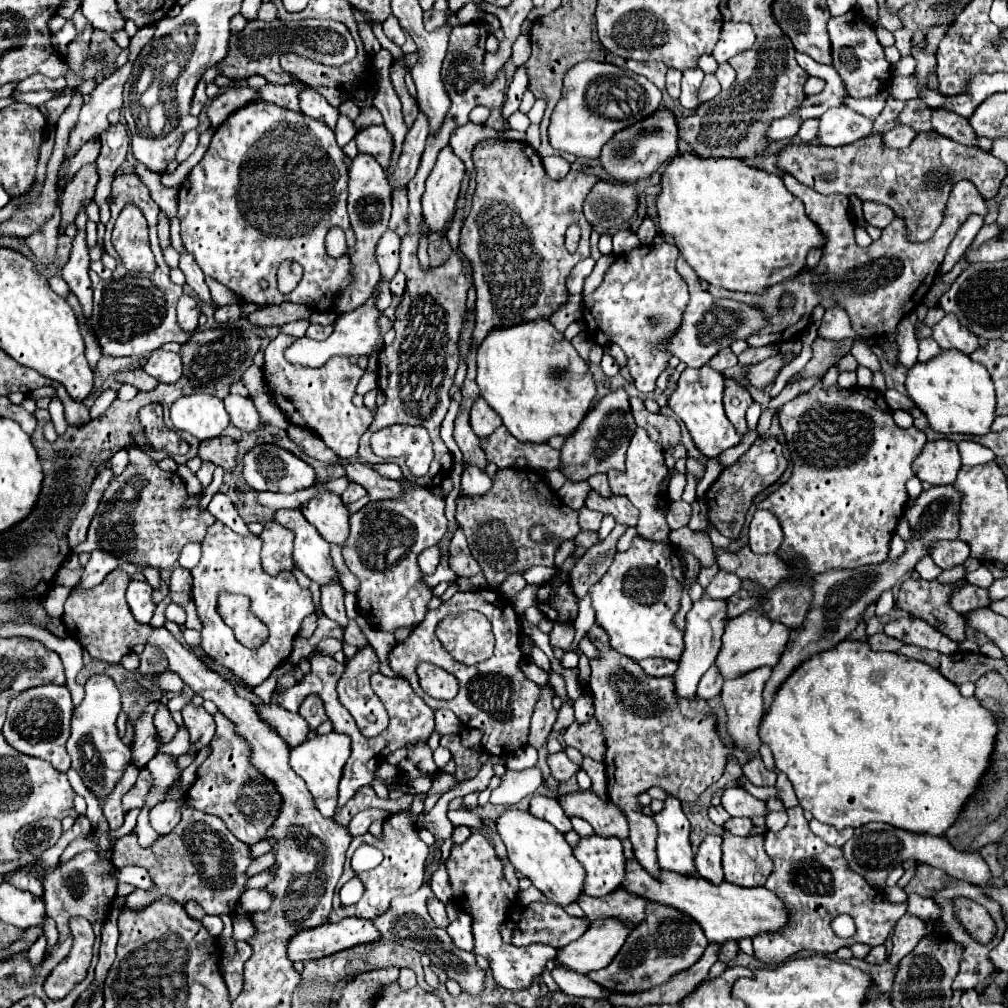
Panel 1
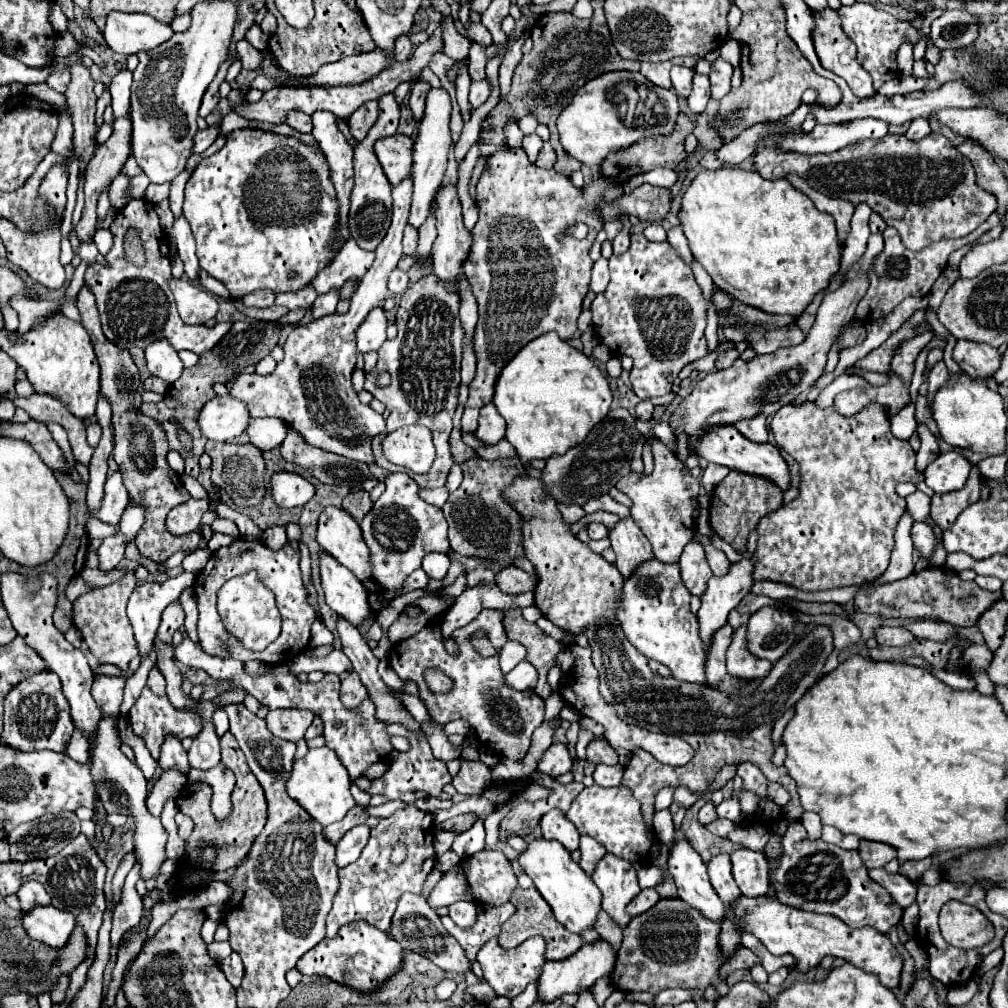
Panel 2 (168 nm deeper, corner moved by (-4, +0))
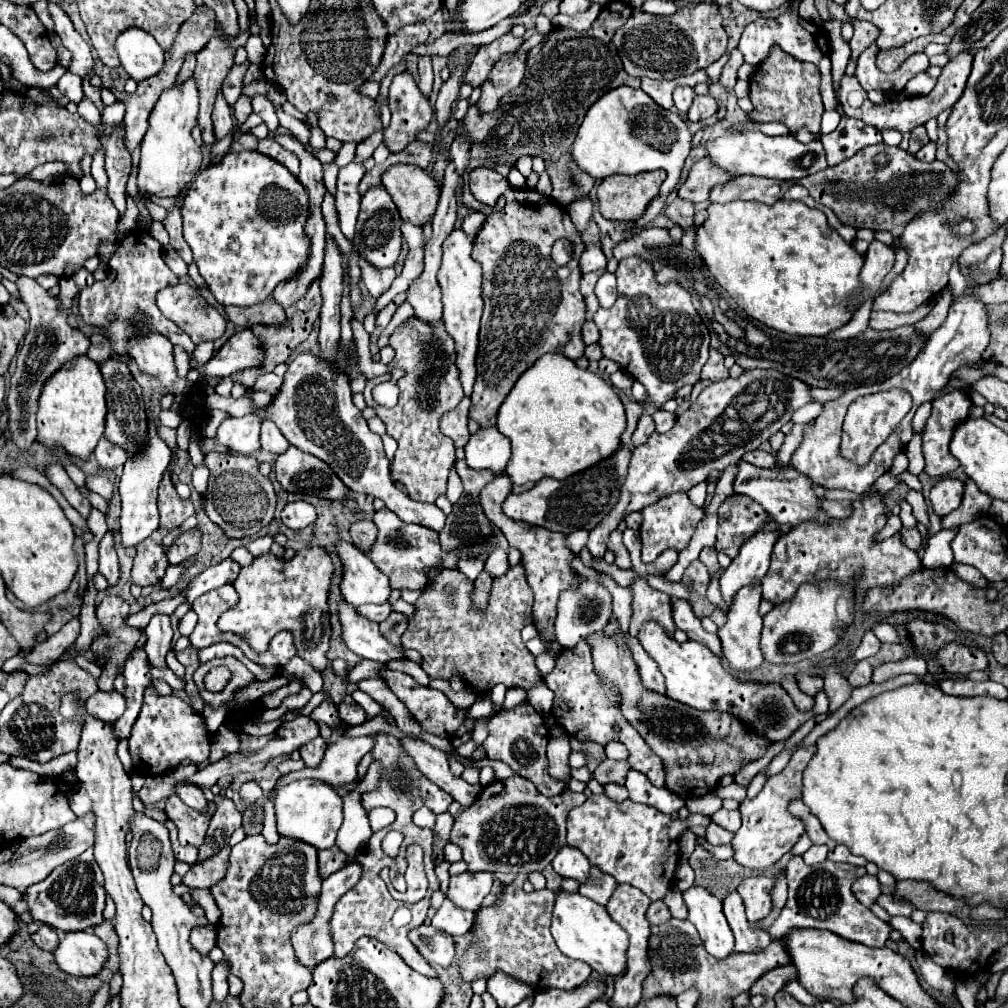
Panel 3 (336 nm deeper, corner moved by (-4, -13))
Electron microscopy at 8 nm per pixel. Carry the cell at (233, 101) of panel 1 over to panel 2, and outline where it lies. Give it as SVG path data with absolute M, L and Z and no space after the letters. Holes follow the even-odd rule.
M438 26L434 30L434 34L420 46L416 46L416 54L412 58L408 58L408 62L396 62L390 68L382 70L380 74L376 74L374 78L370 78L368 82L356 84L356 86L334 86L334 88L290 88L290 86L278 86L272 88L268 92L264 92L264 96L258 102L240 102L232 106L232 112L240 114L242 118L248 120L258 120L258 122L270 122L270 124L282 124L286 122L286 112L288 110L304 110L306 114L312 114L314 110L330 110L334 112L338 118L348 118L356 108L360 108L364 102L368 100L376 100L378 96L386 94L386 92L394 92L394 88L404 82L404 80L412 80L416 78L430 62L432 54L440 52L444 48L444 40L442 40L442 26Z

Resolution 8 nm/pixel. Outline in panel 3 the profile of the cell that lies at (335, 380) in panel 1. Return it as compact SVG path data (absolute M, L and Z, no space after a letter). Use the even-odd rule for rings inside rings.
M300 353L290 365L284 375L284 385L280 387L278 395L274 397L272 405L264 411L254 411L248 397L220 397L216 393L208 395L208 409L222 409L230 415L246 415L254 413L260 419L270 417L276 427L282 431L286 441L318 459L328 463L332 471L342 479L342 483L356 493L370 493L386 503L404 523L418 523L432 531L442 531L446 523L446 515L428 503L412 501L404 491L400 491L392 477L390 477L390 463L384 455L382 437L368 429L366 419L362 417L360 409L352 403L352 391L348 377L344 373L332 373L320 357L310 353Z

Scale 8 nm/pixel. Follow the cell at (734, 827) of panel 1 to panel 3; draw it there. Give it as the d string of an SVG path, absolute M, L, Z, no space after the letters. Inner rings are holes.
M710 823L708 825L708 831L706 831L706 841L710 843L710 845L724 845L724 843L730 843L732 841L732 833L730 831L726 831L726 829L722 829L722 827L718 827L716 823Z

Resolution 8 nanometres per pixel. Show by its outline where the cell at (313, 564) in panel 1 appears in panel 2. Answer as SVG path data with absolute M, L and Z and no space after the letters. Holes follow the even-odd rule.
M320 552L320 578L322 590L326 594L326 604L354 626L358 626L364 618L372 616L372 608L368 604L368 592L362 582L340 562L334 562L328 552Z

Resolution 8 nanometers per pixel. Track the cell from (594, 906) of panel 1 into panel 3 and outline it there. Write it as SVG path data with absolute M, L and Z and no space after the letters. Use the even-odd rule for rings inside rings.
M654 901L654 903L650 905L650 909L648 909L648 921L650 921L652 925L666 923L670 917L672 917L672 915L670 915L670 909L666 907L664 901Z

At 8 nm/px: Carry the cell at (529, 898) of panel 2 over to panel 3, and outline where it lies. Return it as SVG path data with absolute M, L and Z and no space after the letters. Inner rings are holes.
M508 885L504 887L498 903L484 909L480 907L476 911L474 937L470 941L470 947L458 961L462 979L472 983L476 979L490 979L494 973L500 971L512 979L530 985L534 991L542 989L572 991L576 987L582 987L588 981L592 969L582 961L568 959L556 947L550 933L552 913L540 911L552 909L552 903L554 893L548 889L524 893L524 889Z

